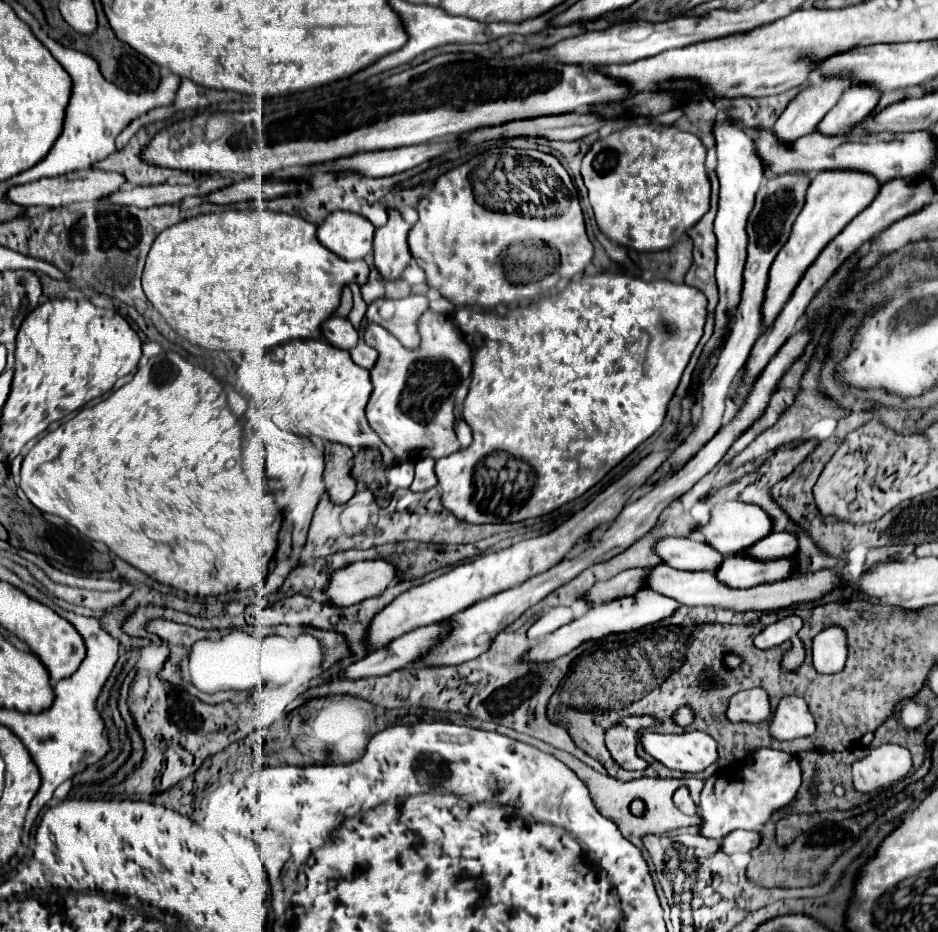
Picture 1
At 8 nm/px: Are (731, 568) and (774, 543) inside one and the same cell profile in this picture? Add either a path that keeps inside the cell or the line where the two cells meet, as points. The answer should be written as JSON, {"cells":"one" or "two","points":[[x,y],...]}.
{"cells":"two","points":[[740,554],[746,556],[747,558],[751,558],[751,560],[758,560],[759,562],[770,562],[781,558],[793,558]]}

